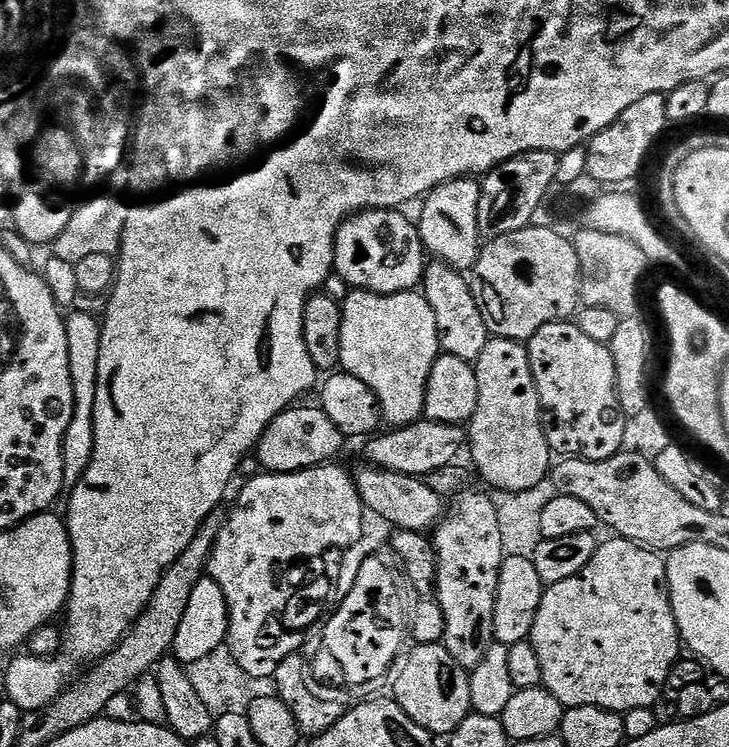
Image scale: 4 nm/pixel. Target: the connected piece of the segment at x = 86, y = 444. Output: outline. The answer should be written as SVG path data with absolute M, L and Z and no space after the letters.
M71 311L65 317L67 334L67 354L70 363L71 385L74 386L74 414L70 426L67 427L63 440L63 488L59 498L53 504L52 510L59 517L65 517L69 508L71 492L76 488L82 474L87 470L90 458L93 456L94 428L93 410L94 398L97 397L98 350L101 349L101 323L86 312Z

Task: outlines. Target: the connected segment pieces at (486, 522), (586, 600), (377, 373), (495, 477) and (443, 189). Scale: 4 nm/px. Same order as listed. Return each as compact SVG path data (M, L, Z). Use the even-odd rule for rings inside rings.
M465 490L451 501L446 515L430 536L436 551L434 599L440 605L444 619L442 643L450 658L465 670L476 668L494 642L494 602L498 574L505 558L495 499L472 491Z
M611 539L597 547L594 558L590 558L574 578L545 587L534 618L530 642L542 666L543 687L554 694L565 709L598 706L623 714L639 708L652 708L669 683L672 663L682 653L680 631L668 597L665 557L632 540Z
M416 290L398 294L349 291L341 303L342 350L340 368L366 382L380 403L385 425L404 428L424 414L426 382L434 362L442 354L438 326L430 302Z
M492 336L486 346L482 346L482 354L474 361L474 367L478 378L478 404L466 425L466 448L469 453L472 451L471 467L476 467L481 478L496 488L497 493L530 490L549 479L554 467L554 453L544 433L542 409L534 386L534 374L530 370L528 349L519 340Z
M461 178L440 184L433 192L423 197L420 208L420 240L425 249L432 252L437 261L449 264L457 270L472 270L480 256L482 237L478 226L478 202L481 181L476 178Z

